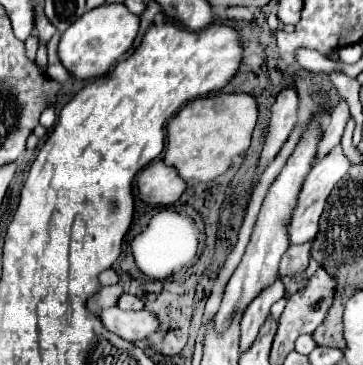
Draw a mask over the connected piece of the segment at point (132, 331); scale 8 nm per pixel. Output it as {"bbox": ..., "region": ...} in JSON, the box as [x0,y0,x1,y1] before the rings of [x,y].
{"bbox":[97,307,157,343],"region":[[[107,307],[107,309],[101,309],[97,317],[101,319],[103,327],[109,333],[131,343],[145,339],[149,333],[157,329],[157,317],[145,309],[121,311],[119,307]]]}

